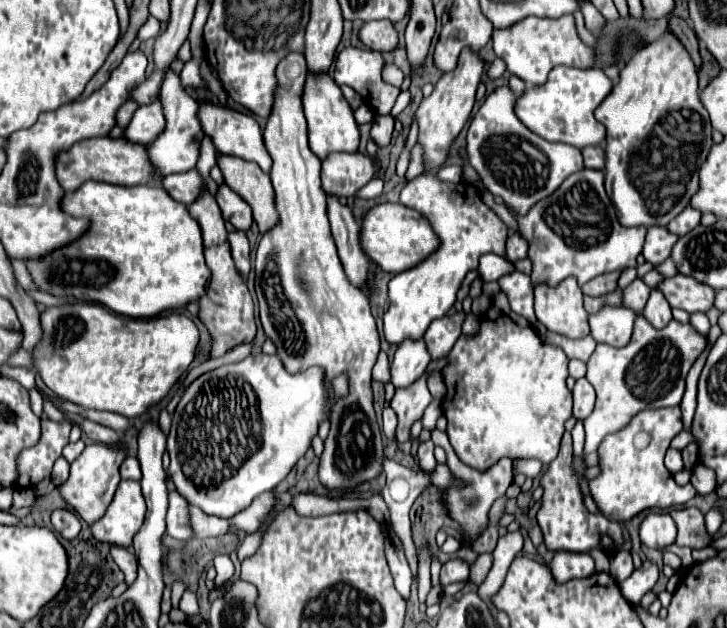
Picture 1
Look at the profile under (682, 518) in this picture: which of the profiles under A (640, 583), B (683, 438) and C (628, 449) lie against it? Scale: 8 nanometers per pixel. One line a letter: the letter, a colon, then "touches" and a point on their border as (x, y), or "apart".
A: apart
B: apart
C: touches (678, 507)

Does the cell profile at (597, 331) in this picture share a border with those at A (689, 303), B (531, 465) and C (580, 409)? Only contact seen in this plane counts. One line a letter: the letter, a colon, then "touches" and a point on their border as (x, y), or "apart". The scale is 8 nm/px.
A: apart
B: apart
C: apart

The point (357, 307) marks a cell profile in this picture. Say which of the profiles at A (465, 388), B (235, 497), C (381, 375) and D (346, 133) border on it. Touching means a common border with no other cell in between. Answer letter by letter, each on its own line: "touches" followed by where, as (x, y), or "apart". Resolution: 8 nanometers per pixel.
A: apart
B: touches (325, 377)
C: touches (373, 366)
D: touches (306, 120)

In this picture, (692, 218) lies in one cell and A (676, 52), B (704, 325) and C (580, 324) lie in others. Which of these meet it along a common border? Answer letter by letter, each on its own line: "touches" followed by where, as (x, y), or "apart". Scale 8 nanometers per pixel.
A: touches (676, 215)
B: apart
C: apart

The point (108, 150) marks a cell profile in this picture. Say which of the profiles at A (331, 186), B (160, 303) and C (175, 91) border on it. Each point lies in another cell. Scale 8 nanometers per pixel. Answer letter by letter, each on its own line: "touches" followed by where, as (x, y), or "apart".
A: apart
B: touches (112, 183)
C: touches (149, 162)

